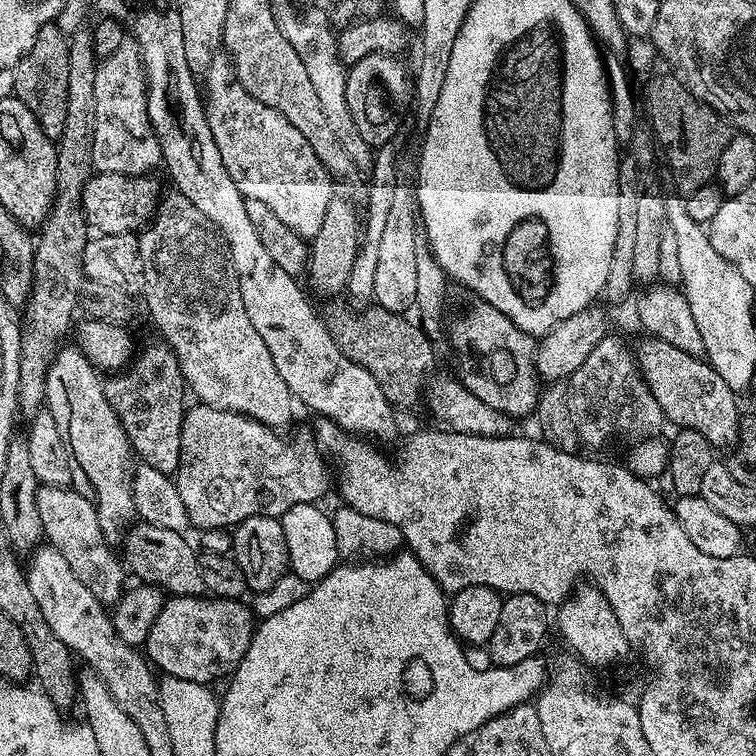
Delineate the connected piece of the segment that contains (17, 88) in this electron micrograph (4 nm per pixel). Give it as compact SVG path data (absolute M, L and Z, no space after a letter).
M55 23L47 24L38 34L34 46L14 74L14 95L38 118L44 133L59 141L62 126L66 126L66 78L68 77L68 40Z

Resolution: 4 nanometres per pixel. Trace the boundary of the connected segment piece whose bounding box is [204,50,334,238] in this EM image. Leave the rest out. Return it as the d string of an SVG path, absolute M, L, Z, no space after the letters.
M221 50L217 52L214 62L210 62L210 70L206 77L206 103L204 109L208 115L210 122L210 134L214 134L214 142L218 142L218 154L222 154L222 162L226 166L226 170L230 170L230 178L234 178L234 186L238 186L238 190L243 194L245 200L257 200L258 202L266 202L266 206L270 206L274 210L274 214L278 214L278 218L290 230L294 230L298 235L311 238L316 236L322 230L322 224L326 218L326 208L330 206L334 195L334 181L329 176L324 164L318 162L318 154L314 154L314 150L310 150L310 142L306 142L306 138L302 138L302 134L298 130L294 130L294 126L290 126L290 122L286 122L286 118L282 118L282 114L278 114L278 110L274 110L270 106L266 106L262 102L258 102L258 98L254 98L247 90L244 89L236 80L236 72L232 68L232 61L228 58L228 53Z

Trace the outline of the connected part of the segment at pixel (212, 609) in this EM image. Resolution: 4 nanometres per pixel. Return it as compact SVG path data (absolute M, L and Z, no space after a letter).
M204 594L169 595L158 618L154 618L154 626L150 626L148 631L147 659L164 676L185 679L187 682L212 686L215 680L223 681L231 677L242 662L254 631L254 613L244 602L240 598L209 598Z

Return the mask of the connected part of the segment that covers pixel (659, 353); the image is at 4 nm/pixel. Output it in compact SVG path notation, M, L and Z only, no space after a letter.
M655 338L649 339L647 342L649 344L640 353L638 351L635 353L634 360L640 365L644 382L650 392L654 394L658 406L662 406L665 421L669 425L676 424L677 429L698 430L698 434L702 434L702 438L706 438L706 442L710 442L713 449L720 450L720 448L728 447L731 449L737 443L742 419L742 411L740 412L739 406L736 405L738 393L730 386L726 386L722 374L718 374L718 370L714 370L707 359L691 356L689 352L678 350L678 346L670 346L670 342L662 342Z

